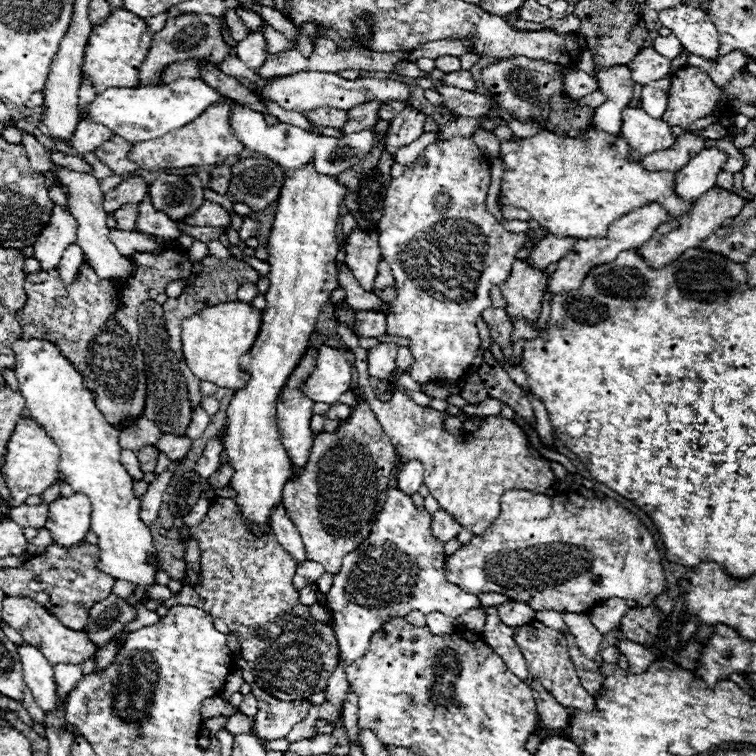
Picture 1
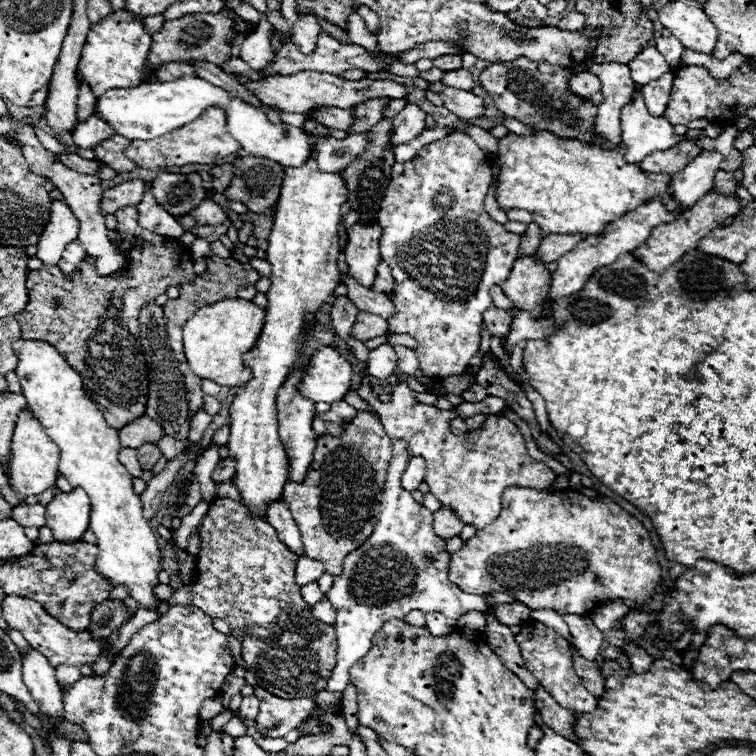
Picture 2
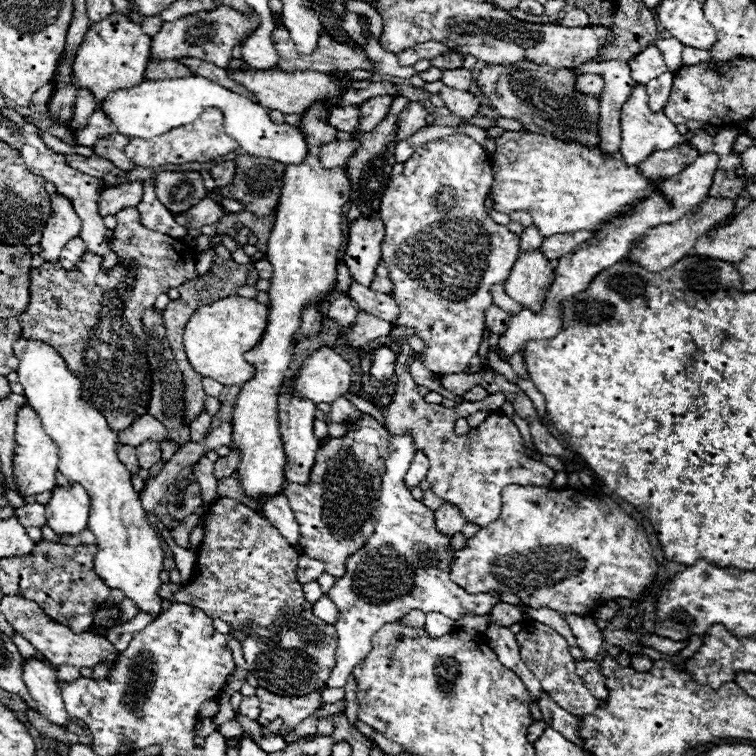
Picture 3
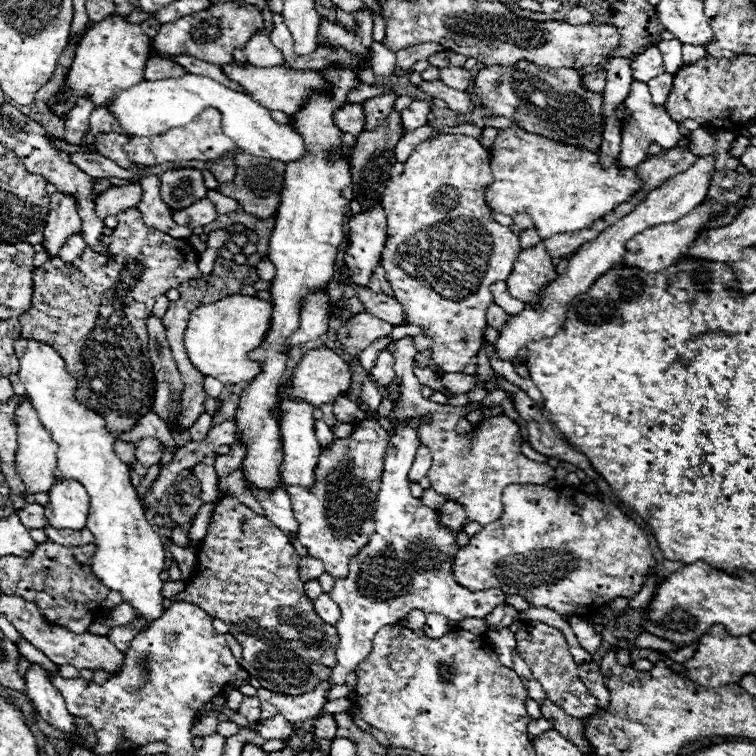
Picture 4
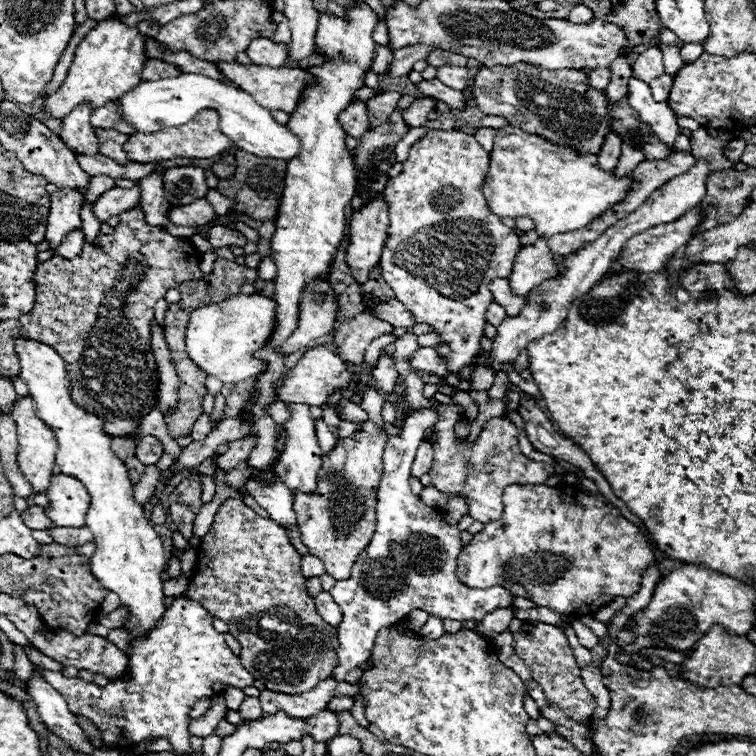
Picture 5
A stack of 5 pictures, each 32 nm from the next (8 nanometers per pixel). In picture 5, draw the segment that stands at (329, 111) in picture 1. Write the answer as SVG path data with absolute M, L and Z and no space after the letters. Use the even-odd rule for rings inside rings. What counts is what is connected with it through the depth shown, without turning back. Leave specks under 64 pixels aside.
M354 102L346 110L340 112L338 124L342 130L354 138L360 138L368 130L368 116L366 116L366 104L364 102Z

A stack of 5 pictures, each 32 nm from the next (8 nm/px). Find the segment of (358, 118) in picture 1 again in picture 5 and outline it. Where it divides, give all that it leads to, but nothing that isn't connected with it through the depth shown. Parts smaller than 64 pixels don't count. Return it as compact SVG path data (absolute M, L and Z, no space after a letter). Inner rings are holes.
M382 92L380 96L374 96L366 102L366 110L368 110L368 124L370 128L376 128L380 124L384 124L390 114L396 110L396 102L400 100L398 92Z

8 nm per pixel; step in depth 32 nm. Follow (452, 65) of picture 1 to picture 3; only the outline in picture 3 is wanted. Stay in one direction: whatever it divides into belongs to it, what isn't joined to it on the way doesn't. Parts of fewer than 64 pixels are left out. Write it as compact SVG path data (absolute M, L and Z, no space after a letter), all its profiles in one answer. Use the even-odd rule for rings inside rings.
M440 54L436 58L430 60L432 66L440 68L440 70L454 70L454 68L462 68L464 56L462 54Z

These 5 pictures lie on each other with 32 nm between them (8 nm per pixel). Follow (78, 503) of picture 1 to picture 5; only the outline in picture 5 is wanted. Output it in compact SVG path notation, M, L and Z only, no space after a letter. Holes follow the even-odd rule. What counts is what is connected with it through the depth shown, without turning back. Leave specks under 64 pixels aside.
M54 474L46 494L50 498L46 516L54 526L82 528L86 524L90 496L82 482L64 474Z

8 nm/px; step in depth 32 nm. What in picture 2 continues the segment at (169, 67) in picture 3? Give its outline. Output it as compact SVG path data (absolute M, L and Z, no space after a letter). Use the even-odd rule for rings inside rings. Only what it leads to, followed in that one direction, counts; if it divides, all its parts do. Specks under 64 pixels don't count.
M168 62L156 72L156 78L162 82L164 80L178 80L184 76L196 76L196 70L190 62Z

